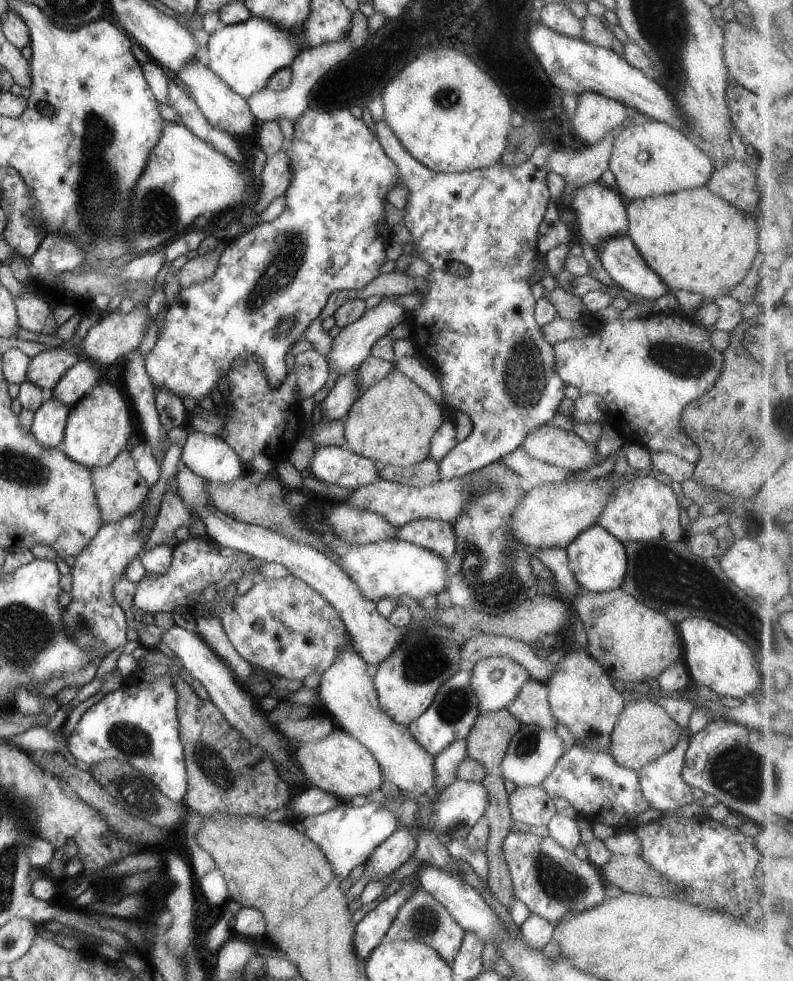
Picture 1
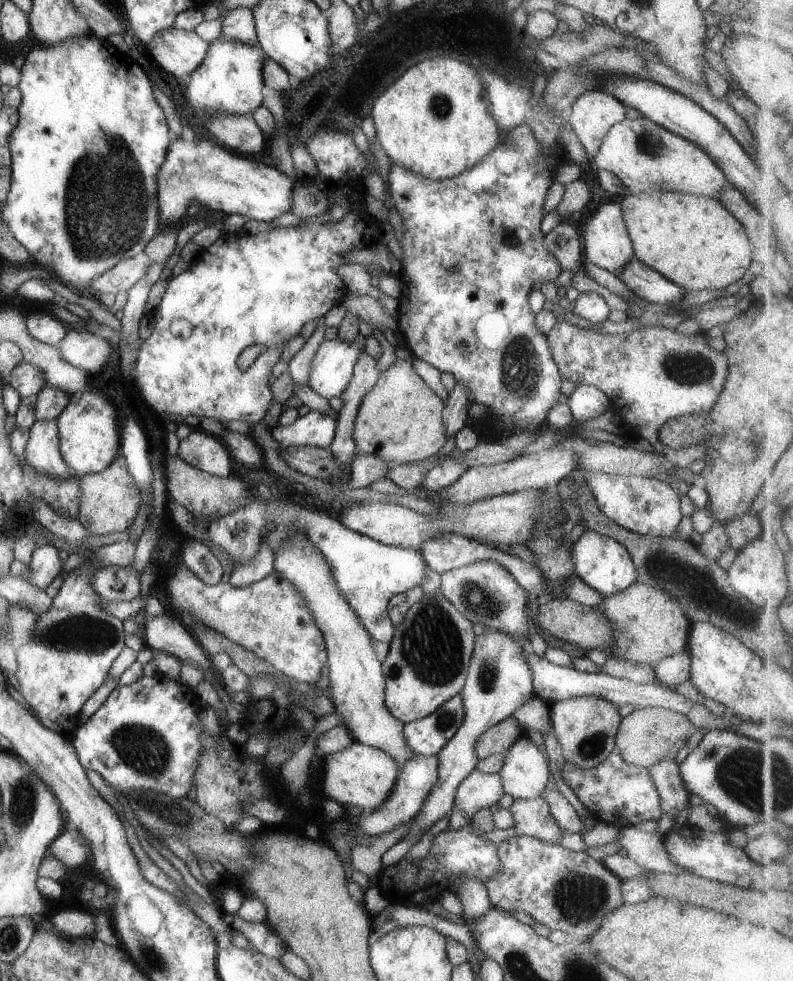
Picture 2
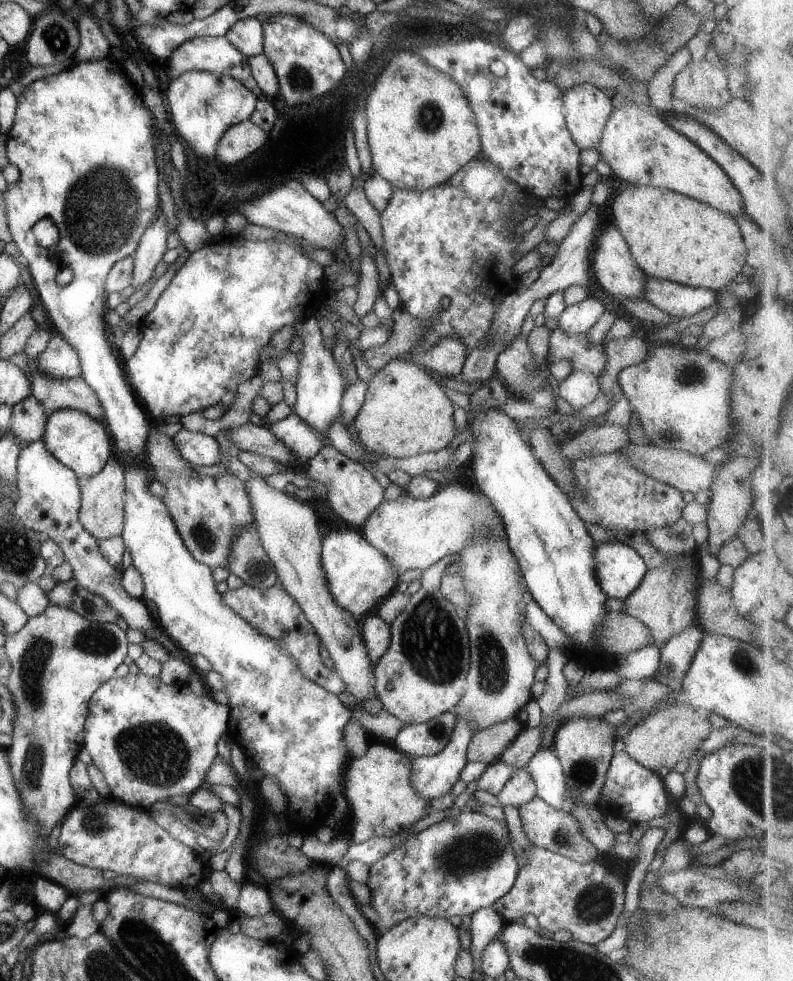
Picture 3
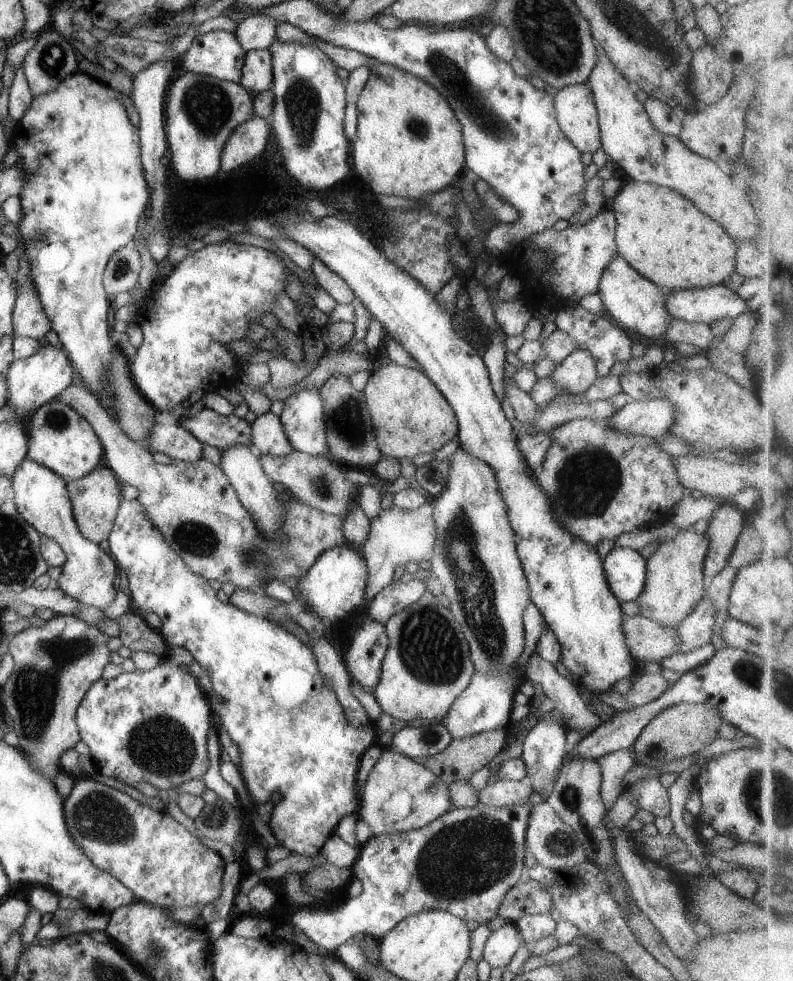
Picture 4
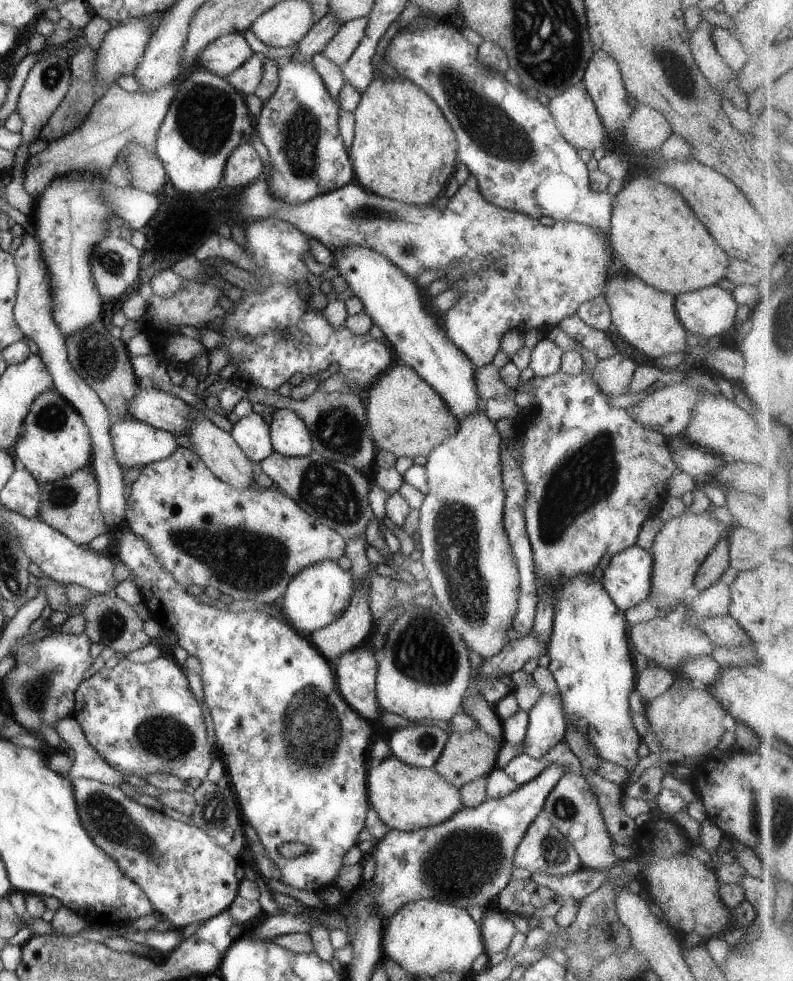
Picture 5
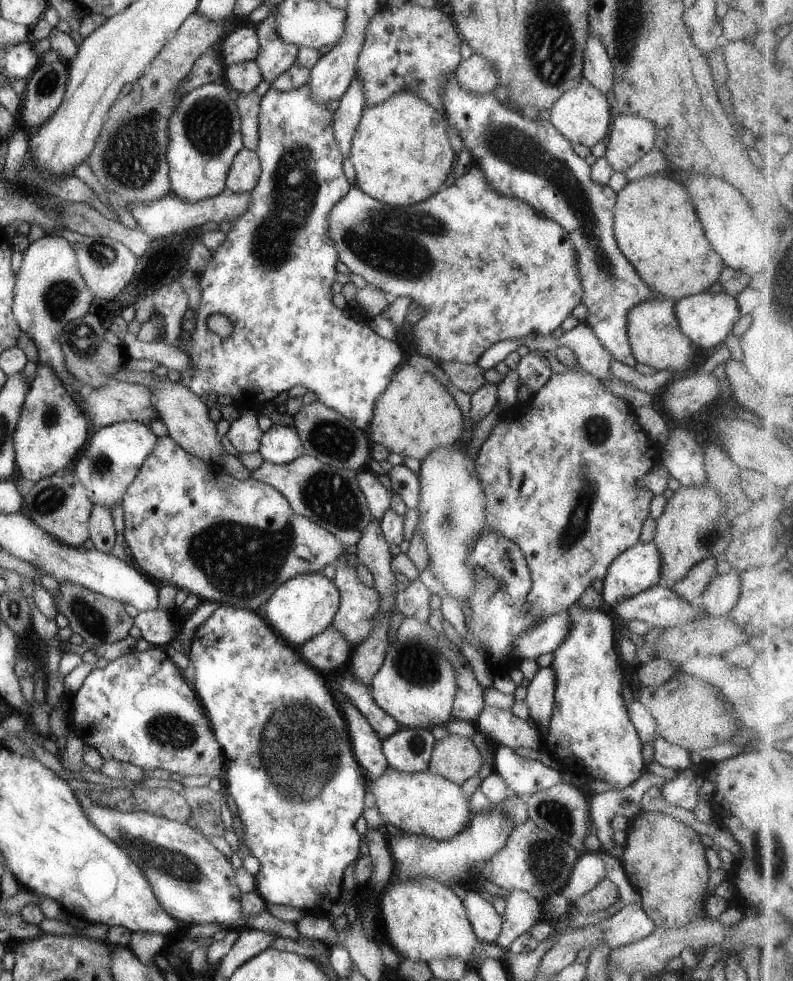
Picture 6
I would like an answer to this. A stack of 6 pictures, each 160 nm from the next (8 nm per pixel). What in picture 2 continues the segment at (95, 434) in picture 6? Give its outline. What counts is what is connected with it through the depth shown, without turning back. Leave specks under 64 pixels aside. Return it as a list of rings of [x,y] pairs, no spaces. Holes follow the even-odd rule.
[[[197,428],[180,440],[178,455],[190,466],[212,476],[225,478],[233,472],[230,452],[222,440]]]

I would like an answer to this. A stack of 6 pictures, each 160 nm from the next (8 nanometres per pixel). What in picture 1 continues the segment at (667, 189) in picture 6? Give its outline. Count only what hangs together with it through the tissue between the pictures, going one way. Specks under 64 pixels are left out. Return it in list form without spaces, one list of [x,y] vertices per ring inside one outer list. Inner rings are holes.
[[[705,186],[697,189],[686,189],[678,191],[677,193],[656,195],[655,197],[648,197],[645,199],[636,199],[626,206],[628,217],[628,230],[627,235],[632,239],[636,245],[636,250],[640,256],[646,261],[646,264],[654,271],[660,278],[668,285],[671,291],[684,289],[690,292],[695,292],[705,296],[707,302],[712,302],[715,298],[738,293],[744,286],[751,283],[758,262],[756,259],[757,252],[759,251],[759,234],[757,229],[757,218],[754,215],[741,211],[727,200],[724,200],[720,195],[710,192]]]

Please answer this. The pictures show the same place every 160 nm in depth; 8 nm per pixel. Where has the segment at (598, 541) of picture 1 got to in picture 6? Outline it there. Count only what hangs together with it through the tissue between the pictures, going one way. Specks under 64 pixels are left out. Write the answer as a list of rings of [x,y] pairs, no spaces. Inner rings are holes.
[[[638,541],[617,556],[603,578],[603,601],[615,607],[619,601],[661,584],[661,556],[653,541]]]

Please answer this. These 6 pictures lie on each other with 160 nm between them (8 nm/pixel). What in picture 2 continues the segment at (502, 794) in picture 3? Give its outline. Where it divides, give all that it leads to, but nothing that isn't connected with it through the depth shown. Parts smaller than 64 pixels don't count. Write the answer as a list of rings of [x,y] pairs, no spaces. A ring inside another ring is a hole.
[[[527,734],[510,746],[504,766],[498,773],[502,778],[503,793],[516,799],[533,799],[546,789],[550,772],[546,754]]]

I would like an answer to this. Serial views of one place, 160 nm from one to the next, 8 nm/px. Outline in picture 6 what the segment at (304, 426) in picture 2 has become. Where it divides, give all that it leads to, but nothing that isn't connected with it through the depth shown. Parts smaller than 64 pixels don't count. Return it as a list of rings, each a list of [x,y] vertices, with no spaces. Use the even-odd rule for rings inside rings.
[[[241,410],[240,416],[231,422],[227,437],[240,453],[255,453],[259,450],[262,430],[258,425],[258,410]]]

